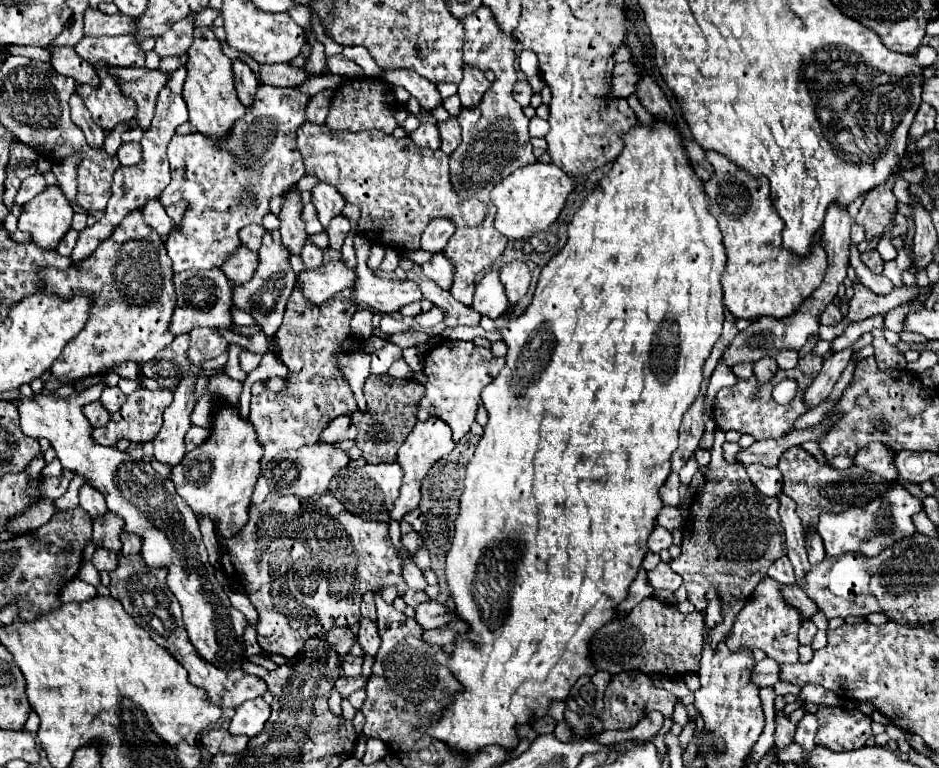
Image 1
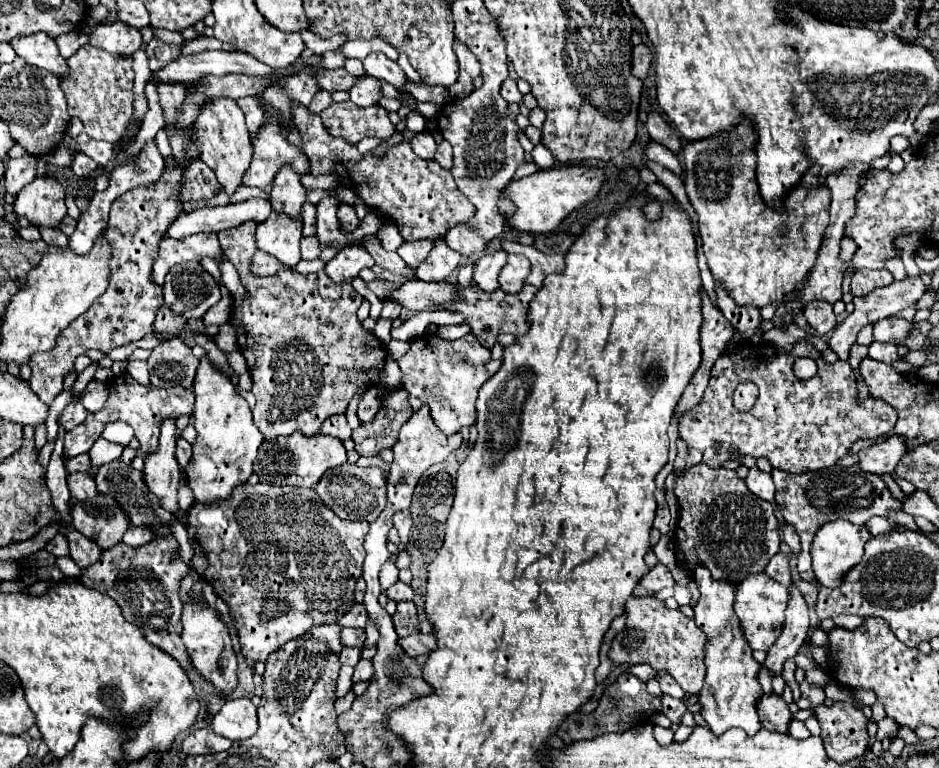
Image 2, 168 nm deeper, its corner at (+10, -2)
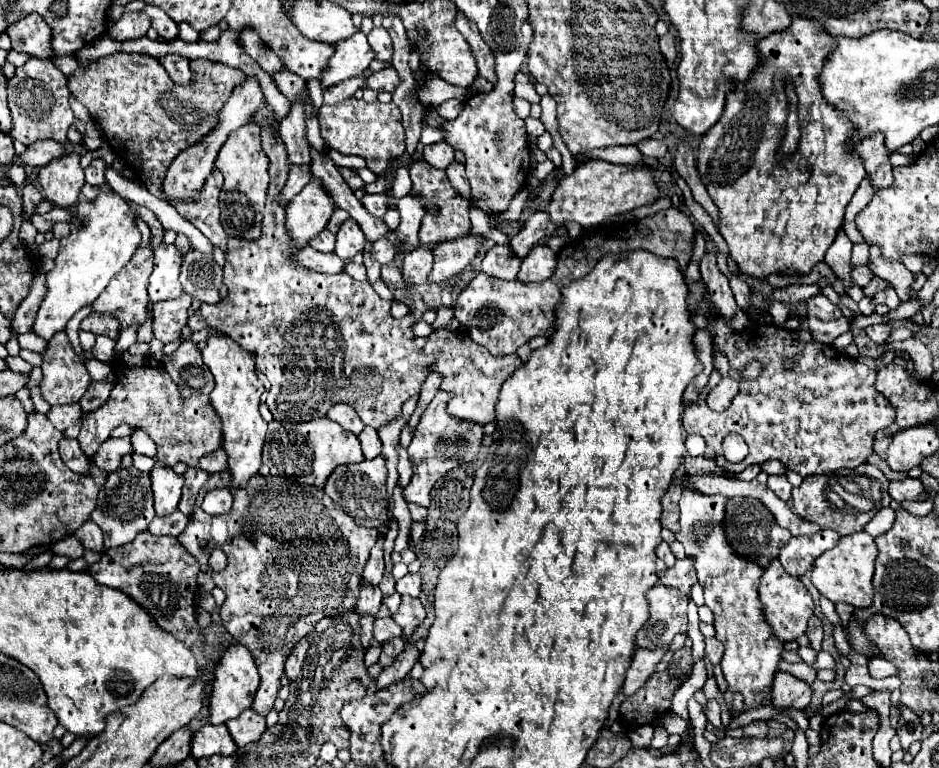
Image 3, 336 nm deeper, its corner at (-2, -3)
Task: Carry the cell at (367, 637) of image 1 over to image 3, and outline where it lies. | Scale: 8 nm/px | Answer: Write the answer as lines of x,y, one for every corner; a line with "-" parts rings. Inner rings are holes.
361,583
361,593
359,593
359,599
357,599
357,605
355,605
355,611
359,615
363,613
371,613
371,615
377,615
379,611
379,605
381,605
381,599
383,599
383,593
379,587
373,587
371,583

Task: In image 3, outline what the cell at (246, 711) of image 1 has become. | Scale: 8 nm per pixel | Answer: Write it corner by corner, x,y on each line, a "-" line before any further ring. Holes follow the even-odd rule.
253,709
243,711
243,715
239,715
239,717
235,717
235,719
229,719
225,725
229,727
229,733
231,733
231,737
235,739
237,747
245,747
247,743
259,741
259,737
261,737
261,735
265,733
265,729
267,729
265,717
257,715

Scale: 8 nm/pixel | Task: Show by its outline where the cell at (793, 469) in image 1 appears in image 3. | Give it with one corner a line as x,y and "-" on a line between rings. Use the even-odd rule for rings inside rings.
861,465
857,467
857,483
863,485
859,495
847,493
841,485
837,485
835,475
811,475
803,481
801,487
793,489
793,513
797,513
799,517
817,523
821,529
833,529
839,535
853,535
857,531
861,531
881,507
887,507
891,503
889,497
889,479
885,479
885,475
879,471
869,469
869,465

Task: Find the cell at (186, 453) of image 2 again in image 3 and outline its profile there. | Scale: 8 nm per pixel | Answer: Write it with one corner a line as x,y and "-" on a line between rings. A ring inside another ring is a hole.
189,467
183,473
183,479
185,479
185,485
183,485
183,497
179,501
179,511
185,513
185,515
191,515
193,505
195,505
195,499
197,499
197,493
203,487
203,483
209,479
209,473
205,473
201,469

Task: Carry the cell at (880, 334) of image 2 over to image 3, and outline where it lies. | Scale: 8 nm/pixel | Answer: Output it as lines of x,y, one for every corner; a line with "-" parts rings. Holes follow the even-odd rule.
883,323
883,325
871,325
871,327
865,329
865,333
867,333
867,337
871,341
875,341
875,343
881,345
881,343
887,341
887,337
891,333
891,325
887,325
887,323

